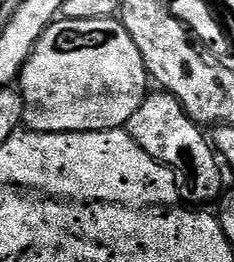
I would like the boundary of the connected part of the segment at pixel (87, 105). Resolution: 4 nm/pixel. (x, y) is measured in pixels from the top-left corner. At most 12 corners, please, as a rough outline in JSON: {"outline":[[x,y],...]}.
{"outline":[[120,18],[49,24],[31,131],[116,131],[151,80]]}

